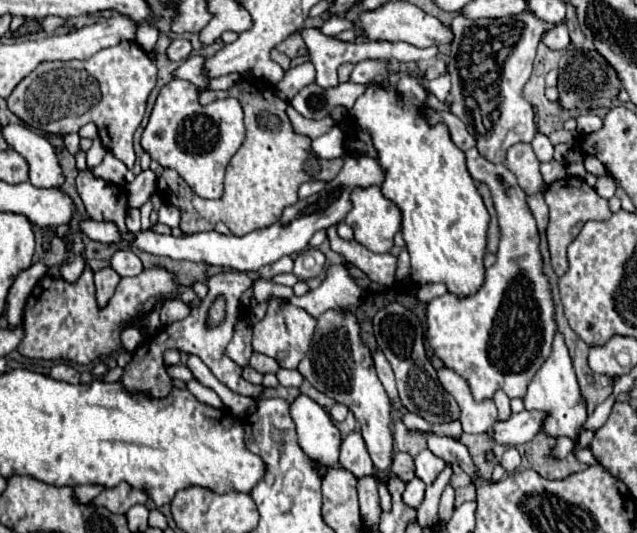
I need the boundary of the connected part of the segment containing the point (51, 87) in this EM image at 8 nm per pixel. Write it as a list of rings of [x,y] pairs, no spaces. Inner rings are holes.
[[[124,41],[100,49],[88,61],[44,61],[16,85],[6,101],[8,109],[34,131],[66,135],[78,133],[86,123],[94,123],[102,145],[132,169],[136,161],[132,137],[144,117],[146,99],[154,85],[156,63],[134,41]]]

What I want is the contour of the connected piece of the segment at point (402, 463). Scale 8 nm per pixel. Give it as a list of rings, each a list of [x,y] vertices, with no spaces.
[[[394,453],[394,461],[392,461],[392,467],[390,467],[404,483],[412,481],[414,479],[414,459],[408,455],[408,453]]]

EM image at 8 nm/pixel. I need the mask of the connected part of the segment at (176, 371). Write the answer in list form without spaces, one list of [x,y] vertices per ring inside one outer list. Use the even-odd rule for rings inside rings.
[[[166,365],[166,371],[170,373],[172,379],[182,379],[182,381],[190,381],[192,379],[192,373],[186,365]]]

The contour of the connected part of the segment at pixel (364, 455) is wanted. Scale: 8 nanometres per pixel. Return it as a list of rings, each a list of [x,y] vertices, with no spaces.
[[[358,431],[348,433],[348,437],[342,441],[342,451],[340,451],[340,465],[352,471],[356,477],[360,475],[370,475],[374,479],[380,479],[384,485],[388,485],[392,473],[384,473],[380,469],[374,469],[370,455],[366,451],[364,439]]]

